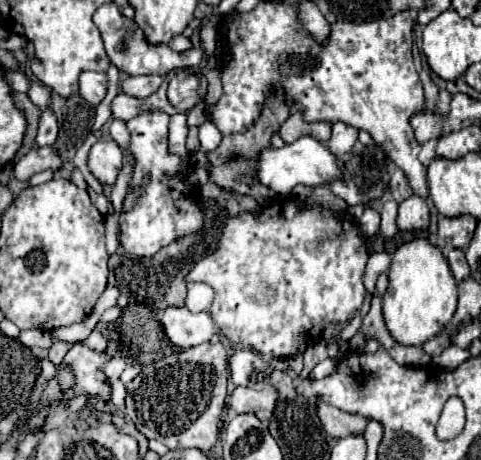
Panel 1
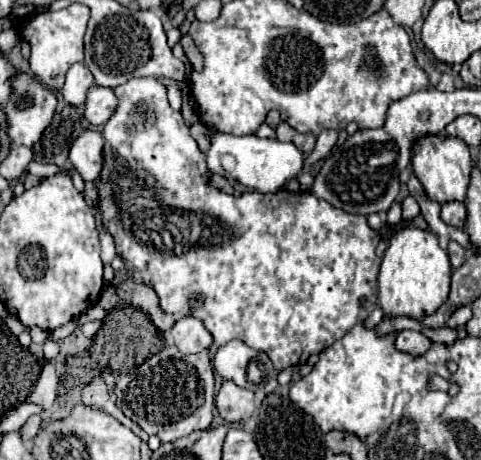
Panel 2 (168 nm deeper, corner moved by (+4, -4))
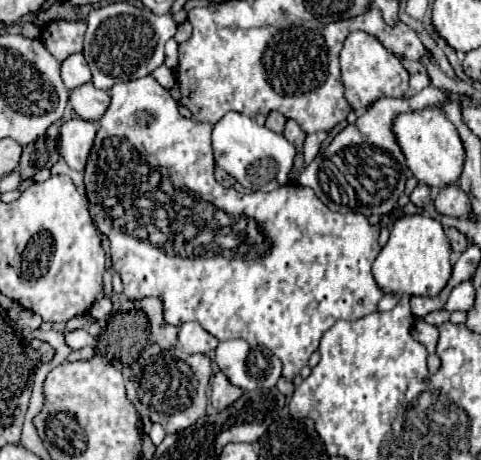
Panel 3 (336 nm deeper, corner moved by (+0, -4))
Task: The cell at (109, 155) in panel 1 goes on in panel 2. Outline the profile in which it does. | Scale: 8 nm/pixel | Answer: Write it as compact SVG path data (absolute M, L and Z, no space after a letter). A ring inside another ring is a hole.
M95 130L81 132L71 144L69 160L85 182L97 180L101 172L101 152L103 152L103 136Z

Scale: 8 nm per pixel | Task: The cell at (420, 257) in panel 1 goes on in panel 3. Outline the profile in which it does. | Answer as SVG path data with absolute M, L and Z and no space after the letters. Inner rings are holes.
M403 216L395 222L387 246L373 264L377 286L385 294L437 296L451 276L451 248L443 226L425 216Z

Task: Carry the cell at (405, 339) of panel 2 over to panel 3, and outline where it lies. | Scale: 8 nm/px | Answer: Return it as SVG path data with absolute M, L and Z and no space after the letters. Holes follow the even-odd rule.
M419 320L419 322L415 322L413 338L415 338L417 342L421 342L431 354L435 354L435 346L437 346L437 340L439 340L439 330L437 330L437 326L431 326L431 324Z

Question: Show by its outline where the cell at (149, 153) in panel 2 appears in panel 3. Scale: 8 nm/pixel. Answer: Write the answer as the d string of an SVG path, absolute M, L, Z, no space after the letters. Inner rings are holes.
M153 76L137 78L131 82L121 82L111 88L111 104L103 118L97 122L97 138L89 156L89 164L85 168L85 190L91 206L93 220L101 234L109 238L111 244L111 262L113 270L121 274L125 296L133 302L141 300L143 296L157 296L163 300L163 318L167 324L181 326L183 322L195 320L199 322L209 334L213 334L217 340L231 340L231 338L243 338L249 342L265 344L281 362L283 362L283 378L293 380L303 366L307 366L309 356L319 348L321 336L341 318L341 320L359 320L361 316L369 316L377 310L377 302L383 298L383 292L379 290L371 266L377 258L377 252L381 252L379 246L379 226L371 226L369 220L363 214L339 214L329 210L321 200L317 200L315 192L311 188L303 188L297 184L279 186L271 192L253 192L253 194L239 194L233 188L223 188L213 178L213 148L211 148L211 124L199 124L193 120L183 118L177 112L177 102L173 96L153 80ZM217 212L225 212L227 216L239 218L239 224L221 224L217 218Z

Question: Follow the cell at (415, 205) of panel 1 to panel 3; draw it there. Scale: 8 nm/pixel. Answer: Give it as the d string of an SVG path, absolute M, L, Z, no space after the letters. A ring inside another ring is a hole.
M419 182L417 184L417 188L411 192L411 202L415 204L415 206L419 206L419 208L423 208L423 206L427 206L429 202L431 202L431 192L429 192L429 186L427 184L423 184L423 182Z

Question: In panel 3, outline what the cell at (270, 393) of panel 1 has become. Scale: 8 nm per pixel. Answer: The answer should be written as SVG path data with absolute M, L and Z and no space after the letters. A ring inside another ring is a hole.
M217 372L213 376L213 386L211 386L211 404L217 410L229 408L229 404L233 404L235 400L239 400L243 396L243 390L229 384L229 378L223 372Z

